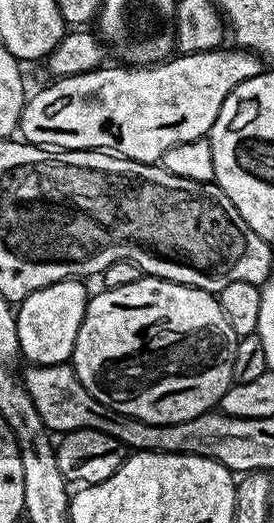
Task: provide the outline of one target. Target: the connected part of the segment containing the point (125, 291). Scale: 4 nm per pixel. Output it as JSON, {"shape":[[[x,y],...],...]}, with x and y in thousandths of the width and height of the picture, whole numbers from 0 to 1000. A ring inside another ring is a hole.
{"shape":[[[511,526],[500,539],[471,539],[471,547],[427,547],[361,554],[318,576],[318,597],[296,616],[292,635],[281,639],[274,667],[263,673],[255,694],[266,698],[281,723],[325,746],[354,769],[398,776],[420,788],[449,795],[482,795],[504,803],[526,803],[547,811],[642,811],[675,807],[690,799],[719,799],[741,788],[766,788],[810,767],[814,755],[843,742],[854,700],[854,677],[865,644],[850,623],[821,616],[821,600],[807,600],[807,585],[796,572],[774,560],[730,551],[693,551],[646,539],[591,535],[569,528]]]}

